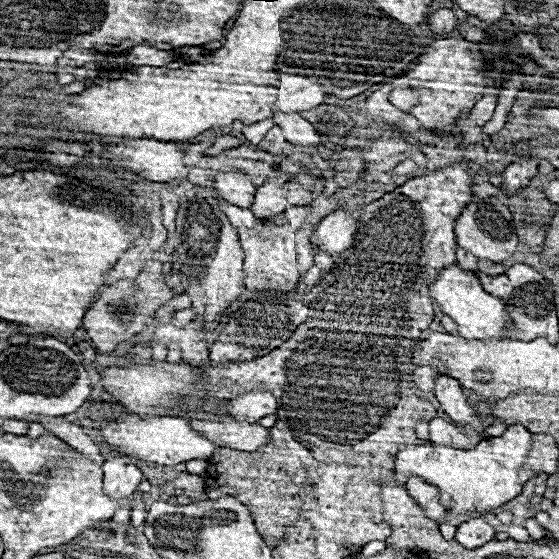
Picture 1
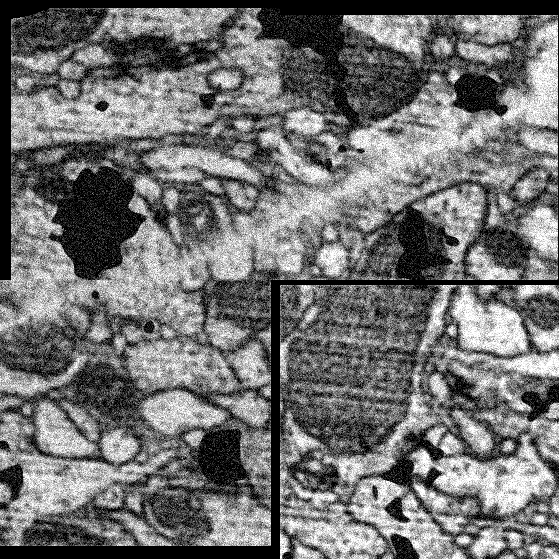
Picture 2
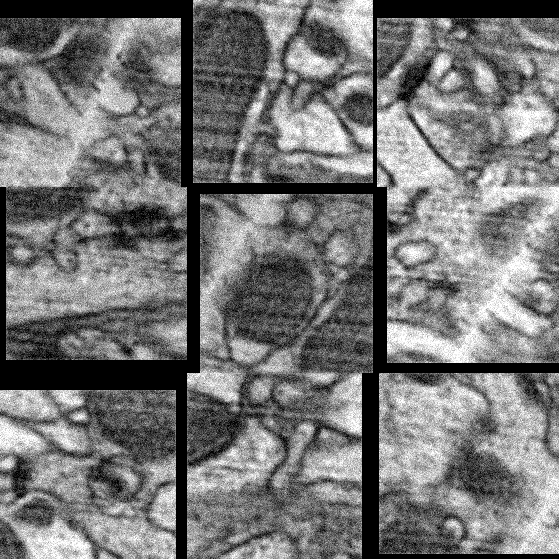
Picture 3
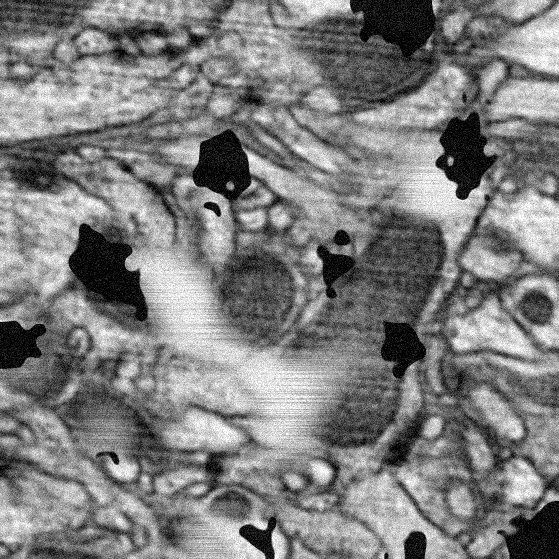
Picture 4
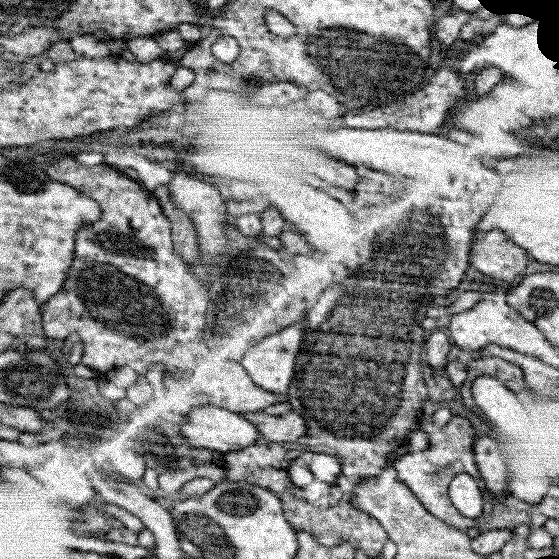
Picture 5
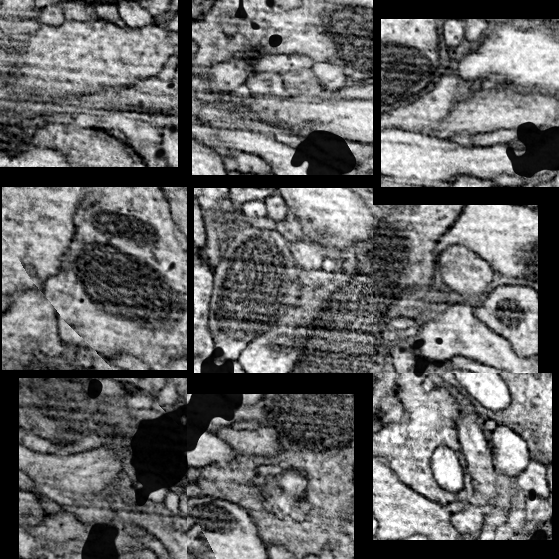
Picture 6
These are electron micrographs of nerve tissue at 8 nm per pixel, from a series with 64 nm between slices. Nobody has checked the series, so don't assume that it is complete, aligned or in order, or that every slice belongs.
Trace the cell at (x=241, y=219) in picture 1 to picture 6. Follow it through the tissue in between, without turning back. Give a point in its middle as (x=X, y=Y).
(x=255, y=208)

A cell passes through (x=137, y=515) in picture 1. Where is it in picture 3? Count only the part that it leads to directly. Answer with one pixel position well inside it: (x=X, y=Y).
(x=136, y=160)

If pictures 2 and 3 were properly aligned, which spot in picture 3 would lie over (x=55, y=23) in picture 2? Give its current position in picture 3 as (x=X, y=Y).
(x=52, y=195)

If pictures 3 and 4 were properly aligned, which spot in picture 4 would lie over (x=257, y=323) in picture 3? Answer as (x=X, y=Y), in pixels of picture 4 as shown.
(x=238, y=325)

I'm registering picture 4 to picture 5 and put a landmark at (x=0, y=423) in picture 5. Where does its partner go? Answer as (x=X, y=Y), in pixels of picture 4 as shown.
(x=5, y=418)

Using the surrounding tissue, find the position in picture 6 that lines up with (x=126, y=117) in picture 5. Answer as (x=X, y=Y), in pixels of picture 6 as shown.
(x=115, y=81)

